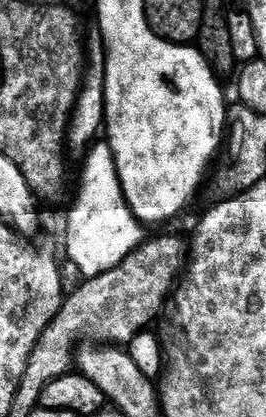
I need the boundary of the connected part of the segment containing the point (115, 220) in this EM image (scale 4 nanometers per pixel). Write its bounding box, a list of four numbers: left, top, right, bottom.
[65,194,143,277]

